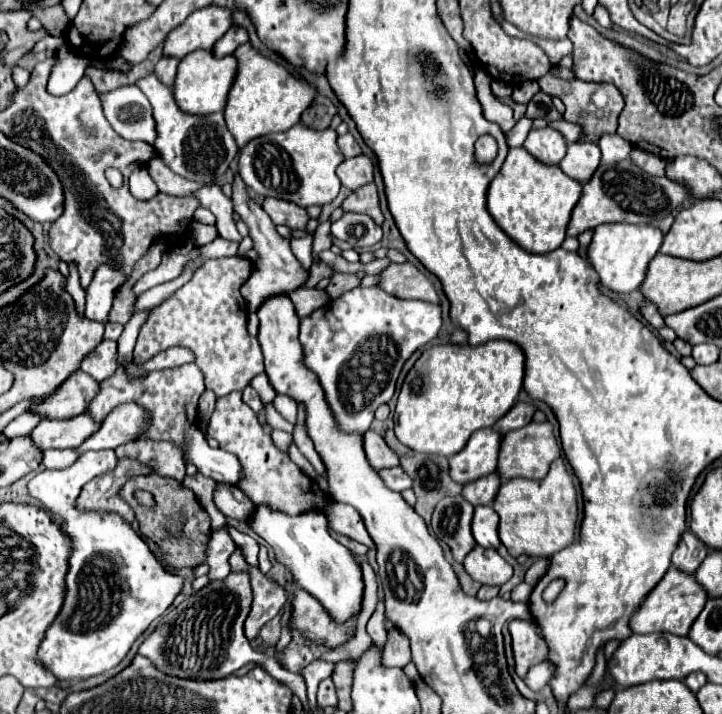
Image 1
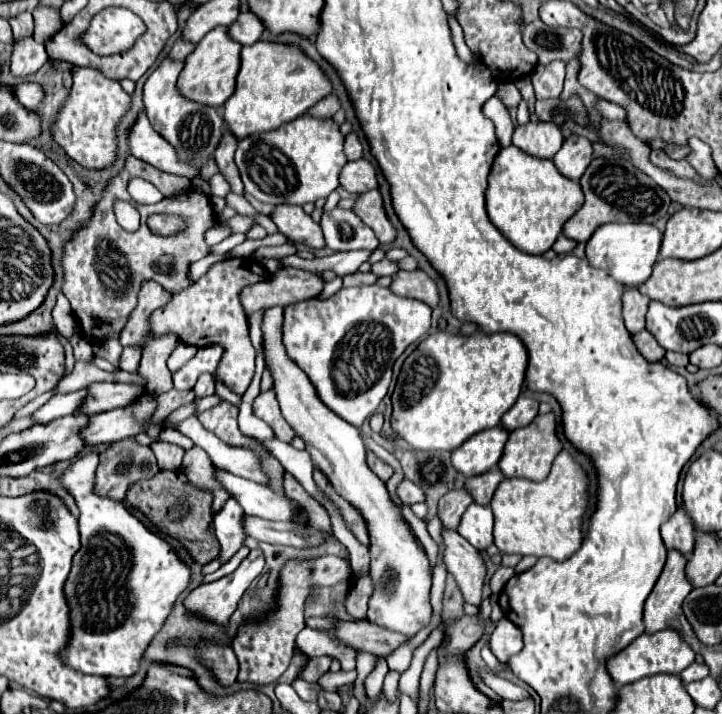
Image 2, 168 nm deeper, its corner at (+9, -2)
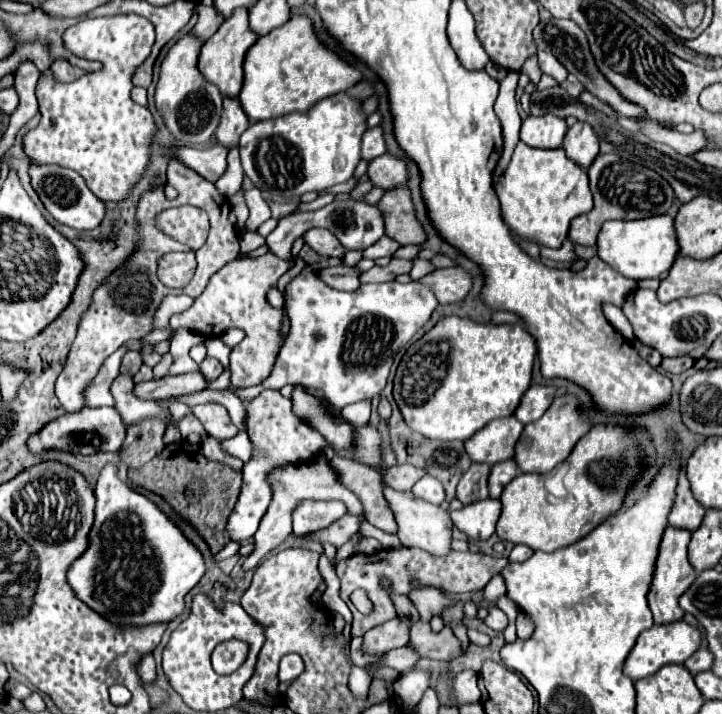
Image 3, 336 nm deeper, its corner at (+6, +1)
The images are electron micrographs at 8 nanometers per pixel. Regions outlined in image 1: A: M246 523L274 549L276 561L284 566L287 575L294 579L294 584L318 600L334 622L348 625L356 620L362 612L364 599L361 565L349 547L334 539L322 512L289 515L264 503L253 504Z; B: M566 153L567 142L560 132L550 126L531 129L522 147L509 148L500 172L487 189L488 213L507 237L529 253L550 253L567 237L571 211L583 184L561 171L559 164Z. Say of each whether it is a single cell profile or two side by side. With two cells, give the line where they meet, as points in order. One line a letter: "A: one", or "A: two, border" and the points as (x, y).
A: one
B: two, border (523, 145), (539, 162), (558, 164)

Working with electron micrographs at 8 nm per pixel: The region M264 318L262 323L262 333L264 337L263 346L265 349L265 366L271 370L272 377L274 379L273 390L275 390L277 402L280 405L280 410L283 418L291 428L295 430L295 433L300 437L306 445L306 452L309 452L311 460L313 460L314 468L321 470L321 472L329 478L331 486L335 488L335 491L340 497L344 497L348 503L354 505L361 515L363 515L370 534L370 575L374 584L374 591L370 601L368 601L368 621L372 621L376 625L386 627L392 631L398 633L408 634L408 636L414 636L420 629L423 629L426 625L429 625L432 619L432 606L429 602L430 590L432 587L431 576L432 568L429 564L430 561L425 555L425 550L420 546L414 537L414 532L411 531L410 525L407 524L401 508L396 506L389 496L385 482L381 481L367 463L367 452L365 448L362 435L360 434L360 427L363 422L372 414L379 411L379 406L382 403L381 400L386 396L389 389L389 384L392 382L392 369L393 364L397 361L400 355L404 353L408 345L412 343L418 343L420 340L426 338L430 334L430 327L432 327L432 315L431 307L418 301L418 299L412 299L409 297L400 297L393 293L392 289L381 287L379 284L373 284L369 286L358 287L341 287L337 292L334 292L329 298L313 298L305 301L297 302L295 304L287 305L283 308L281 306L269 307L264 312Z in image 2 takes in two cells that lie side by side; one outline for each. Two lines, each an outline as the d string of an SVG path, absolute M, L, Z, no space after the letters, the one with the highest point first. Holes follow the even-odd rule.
M379 284L341 287L329 298L313 298L284 308L282 344L286 356L306 373L322 403L350 425L360 428L363 422L379 411L381 400L392 382L393 364L408 345L418 343L430 334L431 307L409 297L400 297L392 289Z
M269 307L264 312L262 333L264 337L265 366L274 379L277 402L283 418L306 445L314 468L329 478L331 486L340 497L354 505L363 515L370 534L370 575L374 591L368 601L368 621L398 633L414 636L429 625L432 606L429 602L432 587L432 568L407 524L401 508L389 496L385 482L381 481L367 463L367 452L360 429L350 425L330 411L316 393L315 387L302 369L286 356L282 344L284 308Z

